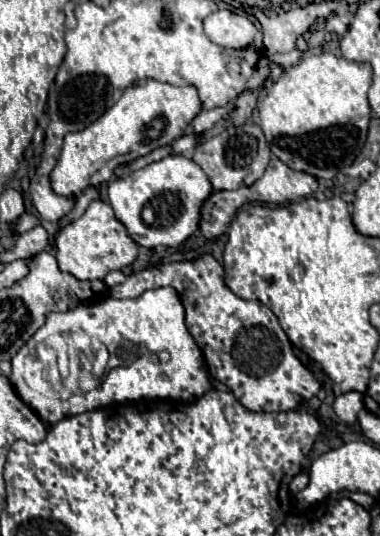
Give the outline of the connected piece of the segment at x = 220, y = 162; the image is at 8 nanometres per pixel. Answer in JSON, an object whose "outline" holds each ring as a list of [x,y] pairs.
{"outline":[[[245,123],[241,127],[227,127],[223,133],[205,139],[193,155],[193,161],[207,173],[215,191],[221,189],[239,189],[245,185],[253,185],[265,171],[271,159],[269,145],[259,125]]]}

